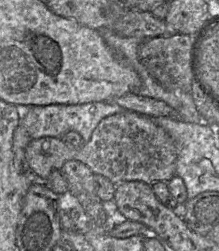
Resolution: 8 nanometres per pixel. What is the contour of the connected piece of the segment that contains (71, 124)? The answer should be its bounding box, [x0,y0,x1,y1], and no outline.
[16,102,126,143]

